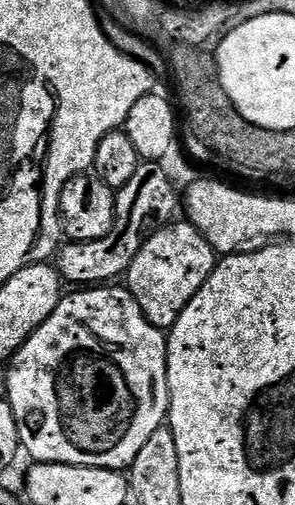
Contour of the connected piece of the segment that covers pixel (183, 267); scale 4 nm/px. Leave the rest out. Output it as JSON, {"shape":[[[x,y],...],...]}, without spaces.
{"shape":[[[178,219],[146,238],[136,259],[132,259],[130,268],[124,274],[124,285],[136,303],[140,303],[140,311],[144,311],[148,323],[169,331],[184,307],[198,295],[200,287],[204,287],[215,264],[216,254],[206,236],[189,221]]]}

